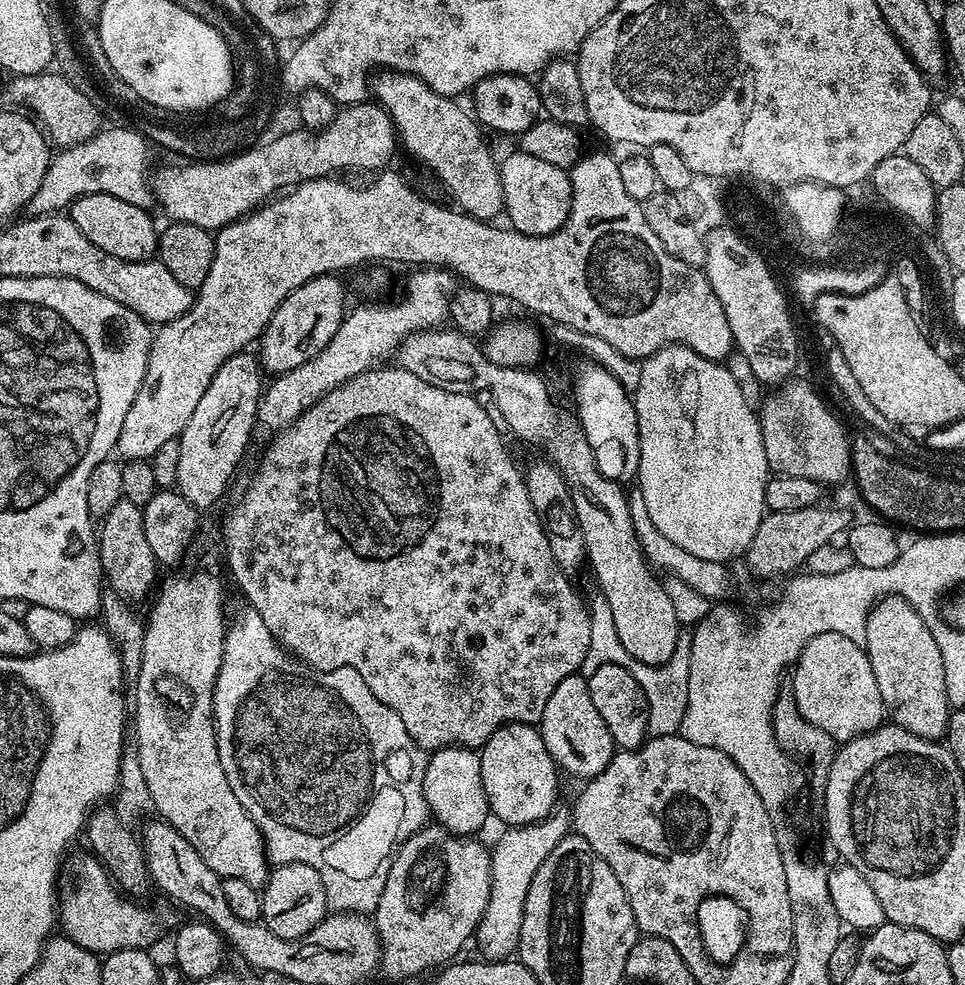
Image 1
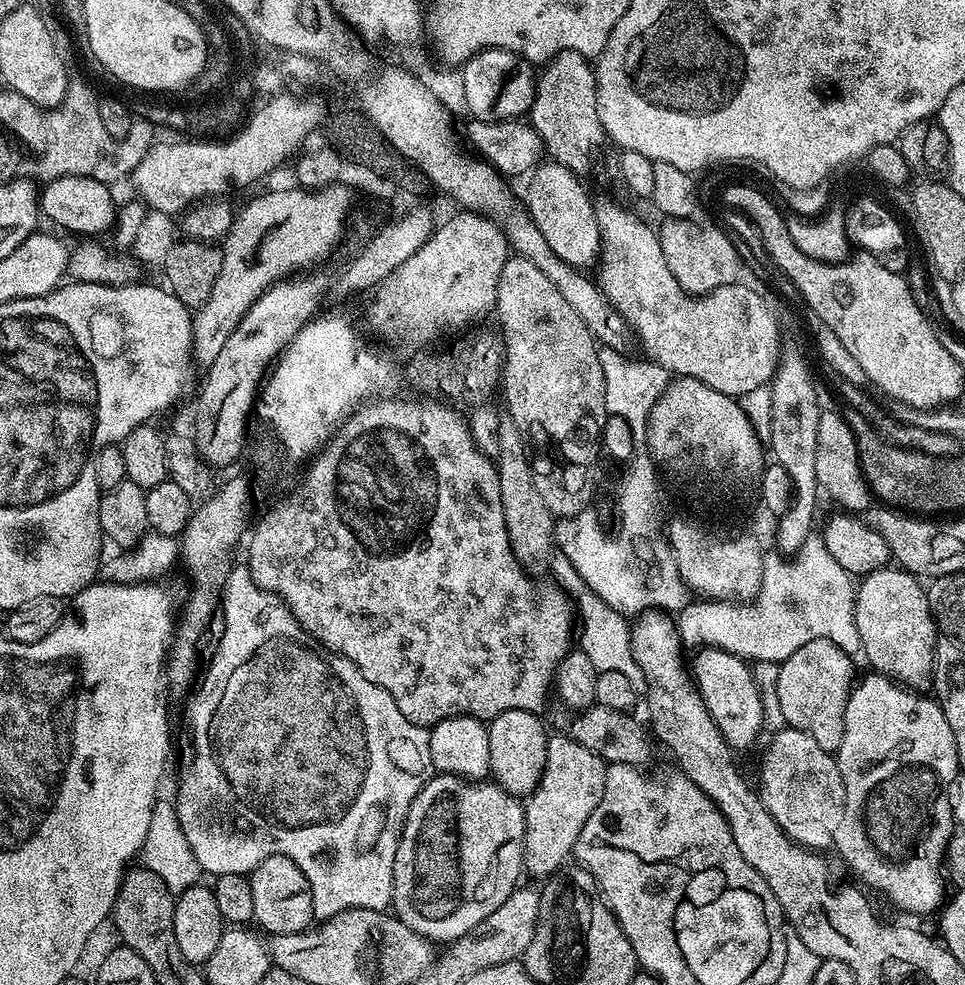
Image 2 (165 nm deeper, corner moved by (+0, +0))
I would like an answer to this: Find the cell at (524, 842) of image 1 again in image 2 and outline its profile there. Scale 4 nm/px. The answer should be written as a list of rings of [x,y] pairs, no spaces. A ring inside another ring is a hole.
[[[548,736],[546,766],[538,786],[527,797],[524,804],[524,867],[523,871],[532,876],[547,878],[563,869],[566,861],[576,850],[578,834],[586,826],[586,818],[594,814],[594,806],[602,802],[606,761],[598,758],[586,746],[571,736]]]

